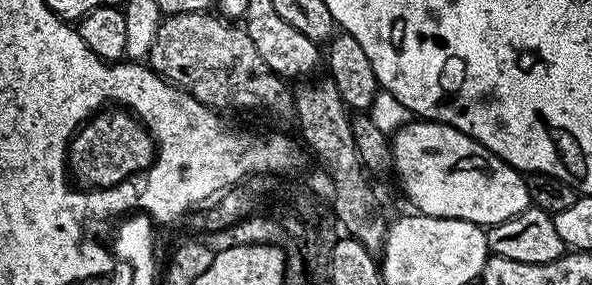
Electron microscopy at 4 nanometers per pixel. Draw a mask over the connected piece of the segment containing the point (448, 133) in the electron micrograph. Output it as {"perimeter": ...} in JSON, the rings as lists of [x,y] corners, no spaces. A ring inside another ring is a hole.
{"perimeter":[[[409,121],[391,135],[390,145],[394,175],[419,213],[472,221],[487,228],[518,216],[530,205],[521,171],[444,122]]]}

